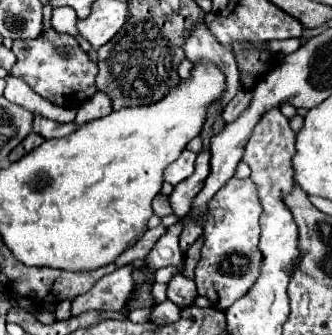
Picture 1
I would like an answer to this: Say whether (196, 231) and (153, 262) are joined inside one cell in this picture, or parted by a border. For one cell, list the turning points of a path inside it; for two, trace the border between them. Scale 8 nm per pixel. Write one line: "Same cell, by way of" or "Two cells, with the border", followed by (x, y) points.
Two cells, with the border (182, 219), (184, 228), (183, 233), (179, 238), (179, 244), (181, 250), (184, 253)

